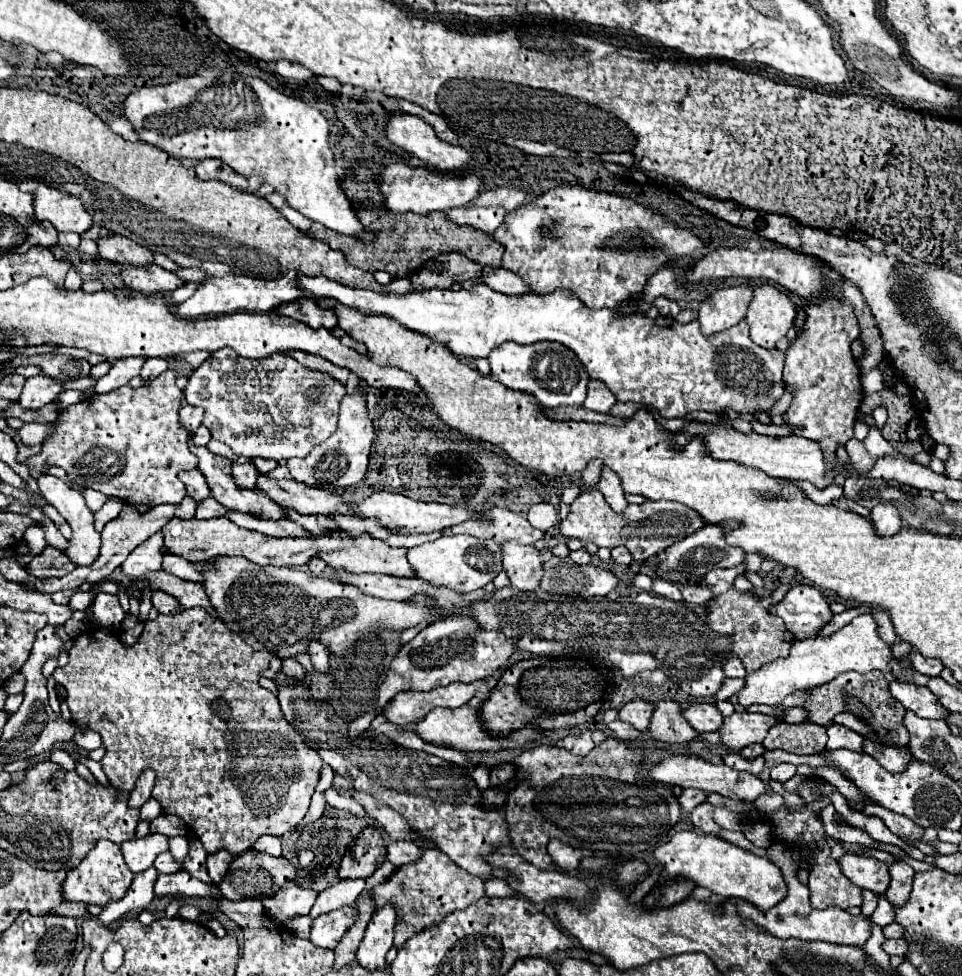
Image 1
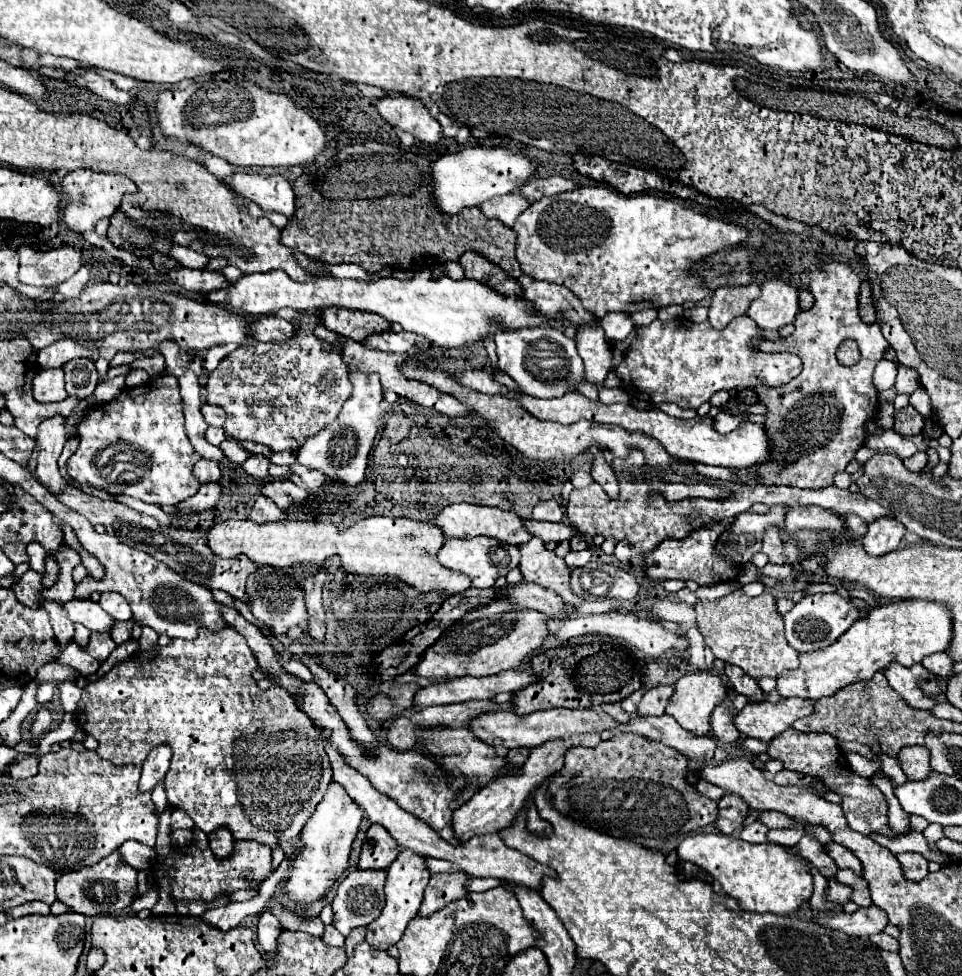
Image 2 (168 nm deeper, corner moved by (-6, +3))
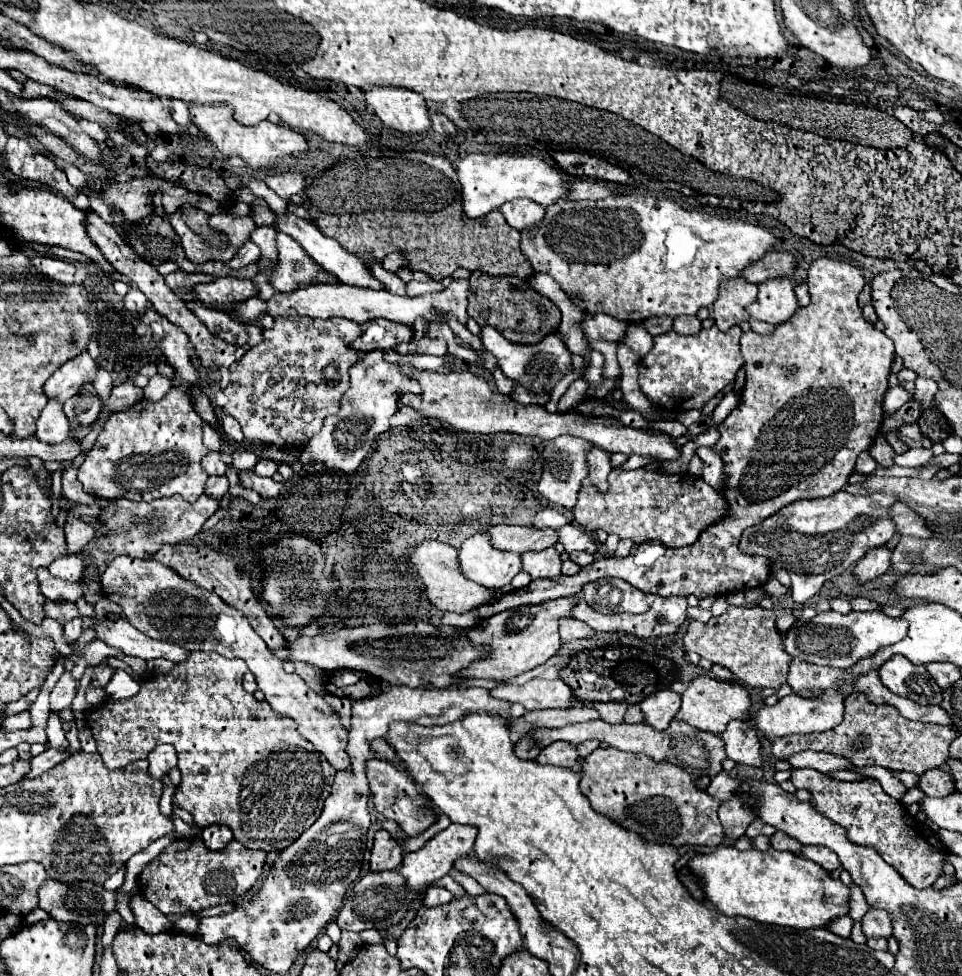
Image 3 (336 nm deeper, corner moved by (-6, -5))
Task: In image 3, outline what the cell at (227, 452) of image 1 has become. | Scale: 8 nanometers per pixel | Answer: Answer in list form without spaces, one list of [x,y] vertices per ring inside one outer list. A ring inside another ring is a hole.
[[[235,451],[233,455],[233,467],[237,469],[237,471],[249,471],[249,469],[253,469],[255,467],[255,463],[259,461],[259,457],[253,453],[253,451]]]

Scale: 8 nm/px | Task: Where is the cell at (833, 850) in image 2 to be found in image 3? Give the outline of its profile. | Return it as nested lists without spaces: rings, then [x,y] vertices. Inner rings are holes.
[[[807,845],[803,847],[803,857],[815,861],[817,865],[821,865],[825,871],[835,871],[835,869],[841,869],[841,861],[839,857],[831,851],[831,849],[825,849],[825,847],[817,847],[817,845]]]

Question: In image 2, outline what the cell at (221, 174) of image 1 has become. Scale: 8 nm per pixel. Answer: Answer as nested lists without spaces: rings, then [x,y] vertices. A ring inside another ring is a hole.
[[[233,173],[229,187],[257,203],[267,213],[281,213],[287,219],[295,217],[295,195],[291,183],[281,175],[259,175],[259,173]]]

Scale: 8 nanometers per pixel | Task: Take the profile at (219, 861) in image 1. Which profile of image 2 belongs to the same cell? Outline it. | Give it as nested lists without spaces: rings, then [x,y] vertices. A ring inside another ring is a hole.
[[[227,827],[215,829],[213,833],[209,833],[209,839],[211,839],[211,851],[219,859],[225,859],[225,857],[231,855],[231,851],[233,851],[233,835],[231,835],[231,831],[227,831]]]

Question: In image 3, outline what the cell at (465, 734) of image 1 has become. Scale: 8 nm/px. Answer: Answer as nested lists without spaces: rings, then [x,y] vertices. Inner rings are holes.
[[[595,719],[595,721],[585,721],[585,723],[573,723],[573,725],[565,725],[561,729],[549,729],[549,727],[537,727],[537,729],[531,729],[529,737],[537,743],[539,749],[547,747],[549,743],[553,741],[569,741],[573,745],[579,745],[587,739],[597,739],[597,741],[605,741],[609,747],[615,747],[619,751],[633,751],[633,753],[645,753],[649,755],[651,759],[655,761],[671,761],[679,767],[691,767],[691,769],[699,769],[699,771],[691,771],[695,777],[701,777],[701,775],[717,775],[721,771],[721,761],[725,759],[725,751],[723,751],[723,741],[719,735],[713,735],[713,733],[705,733],[705,731],[699,731],[695,727],[689,727],[687,723],[681,723],[681,721],[671,721],[669,727],[665,731],[655,731],[651,725],[647,723],[639,723],[639,725],[629,725],[629,723],[621,723],[621,725],[611,725],[611,723],[605,723],[601,719]]]

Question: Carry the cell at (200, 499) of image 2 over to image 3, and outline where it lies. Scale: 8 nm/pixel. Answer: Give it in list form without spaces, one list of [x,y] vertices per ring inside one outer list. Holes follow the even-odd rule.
[[[213,475],[213,477],[209,477],[209,479],[207,479],[205,493],[207,493],[211,499],[221,501],[221,499],[223,499],[223,495],[225,495],[227,491],[229,491],[229,481],[227,481],[227,477],[225,477],[225,475],[221,475],[221,477]]]

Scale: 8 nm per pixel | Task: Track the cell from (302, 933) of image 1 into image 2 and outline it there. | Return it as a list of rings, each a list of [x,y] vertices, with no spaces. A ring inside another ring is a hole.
[[[327,925],[327,929],[325,929],[325,935],[323,935],[323,941],[327,943],[327,945],[337,945],[337,947],[343,947],[343,941],[345,941],[345,937],[333,927],[333,925]]]

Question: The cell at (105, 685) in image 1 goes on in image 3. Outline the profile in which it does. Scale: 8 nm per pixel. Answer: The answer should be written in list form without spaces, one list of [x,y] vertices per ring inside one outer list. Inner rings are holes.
[[[175,665],[167,675],[163,673],[151,673],[147,675],[143,681],[141,681],[141,689],[137,695],[129,697],[129,699],[119,699],[119,701],[113,701],[113,699],[107,699],[103,705],[95,707],[91,711],[91,715],[87,717],[87,725],[89,729],[93,731],[93,739],[97,743],[97,751],[99,755],[103,757],[103,763],[107,769],[119,769],[119,767],[125,767],[133,761],[139,761],[143,757],[147,757],[159,743],[171,743],[175,749],[177,749],[177,755],[179,755],[179,771],[181,771],[181,783],[177,785],[175,789],[175,795],[173,795],[173,803],[185,811],[189,811],[193,817],[195,817],[195,823],[205,829],[213,823],[219,823],[219,825],[227,825],[235,839],[239,843],[243,843],[247,849],[263,849],[265,853],[271,853],[271,851],[283,851],[285,847],[289,847],[303,831],[307,831],[321,815],[321,809],[323,809],[323,803],[331,791],[331,783],[333,783],[333,777],[335,777],[335,769],[327,763],[327,759],[315,751],[315,747],[297,731],[297,723],[295,719],[291,717],[285,717],[285,715],[279,715],[275,713],[267,701],[257,701],[253,697],[253,693],[247,693],[243,689],[243,675],[247,673],[247,667],[217,667],[217,669],[209,669],[197,677],[189,675],[189,671],[183,667],[183,665]]]

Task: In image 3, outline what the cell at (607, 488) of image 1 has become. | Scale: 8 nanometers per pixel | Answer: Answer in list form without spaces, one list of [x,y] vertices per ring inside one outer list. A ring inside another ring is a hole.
[[[593,449],[587,453],[587,463],[589,463],[589,481],[601,491],[607,491],[607,475],[613,469],[609,463],[609,453],[603,449]]]

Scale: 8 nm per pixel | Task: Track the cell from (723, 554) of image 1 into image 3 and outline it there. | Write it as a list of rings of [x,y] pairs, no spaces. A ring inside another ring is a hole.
[[[837,491],[835,497],[825,499],[795,501],[763,519],[759,525],[747,527],[741,535],[739,549],[745,555],[777,559],[783,569],[793,573],[793,601],[805,603],[825,581],[841,575],[869,549],[885,545],[895,535],[895,527],[887,519],[887,507],[895,501],[897,499],[891,495],[849,495],[845,491]]]

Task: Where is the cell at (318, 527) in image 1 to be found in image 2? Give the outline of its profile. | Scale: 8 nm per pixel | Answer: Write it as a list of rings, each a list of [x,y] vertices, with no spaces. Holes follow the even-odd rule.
[[[275,479],[275,481],[267,481],[261,487],[261,493],[269,499],[273,499],[277,503],[279,509],[289,509],[295,501],[303,503],[303,499],[307,499],[307,493],[303,489],[299,489],[293,481],[289,479]]]

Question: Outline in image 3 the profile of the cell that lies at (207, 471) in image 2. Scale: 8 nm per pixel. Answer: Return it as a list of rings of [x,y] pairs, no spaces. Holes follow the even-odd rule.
[[[207,453],[201,459],[201,467],[207,475],[225,475],[225,471],[227,471],[227,465],[223,463],[221,453]]]

